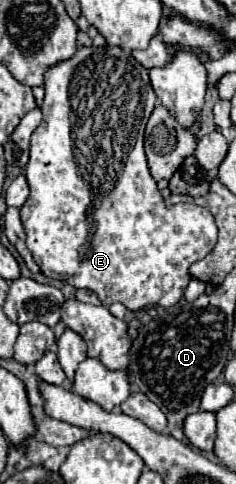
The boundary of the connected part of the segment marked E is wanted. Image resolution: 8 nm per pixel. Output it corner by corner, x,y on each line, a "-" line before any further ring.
78,46
76,54
72,58
62,60
62,62
48,68
48,72
44,76
44,88
46,88
46,96
44,96
44,102
40,108
44,114
44,120
32,134
30,162
26,164
26,178
28,178
28,186
30,186
30,196
28,196
26,204
20,208
22,224
26,230
26,246
32,252
34,262
40,266
42,274
48,280
50,278
52,280
64,280
64,282
72,284
74,288
88,288
88,290
96,292
96,296
102,300
104,306
120,302
126,306
128,312
138,312
138,310
144,310
148,306
164,306
164,308
174,306
176,302
180,302
180,298
184,296
184,292
188,288
190,264
204,258
214,248
218,232
216,232
214,218
206,208
196,206
196,204
166,206
160,192
158,192
156,180
150,176
142,138
144,138
144,128
146,128
148,116
156,106
156,94
150,86
148,70
140,62
136,62
132,56
128,56
128,62
118,62
116,58
108,56
104,48

